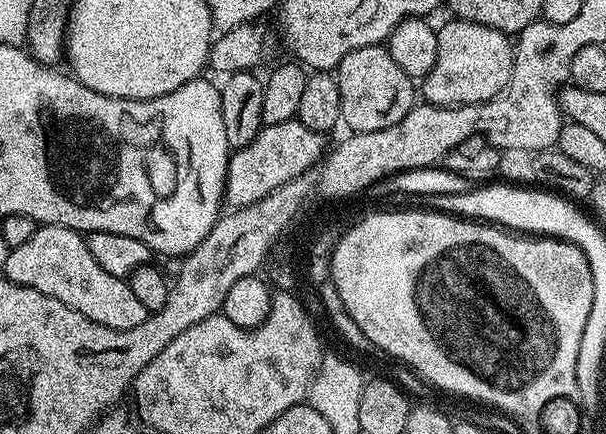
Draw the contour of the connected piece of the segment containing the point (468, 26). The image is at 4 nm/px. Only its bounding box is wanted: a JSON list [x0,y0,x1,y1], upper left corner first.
[421,18,515,106]

